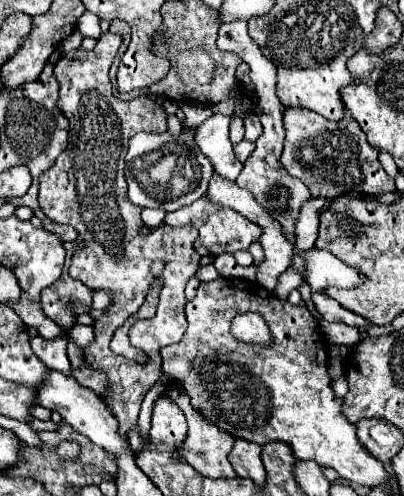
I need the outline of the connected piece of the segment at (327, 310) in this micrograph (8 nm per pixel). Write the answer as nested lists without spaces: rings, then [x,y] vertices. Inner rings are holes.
[[[313,293],[311,295],[311,301],[313,301],[315,309],[321,313],[321,317],[325,321],[341,321],[345,325],[355,325],[355,327],[361,327],[361,329],[371,327],[361,315],[355,315],[353,311],[343,309],[335,299],[331,299],[325,293]]]

